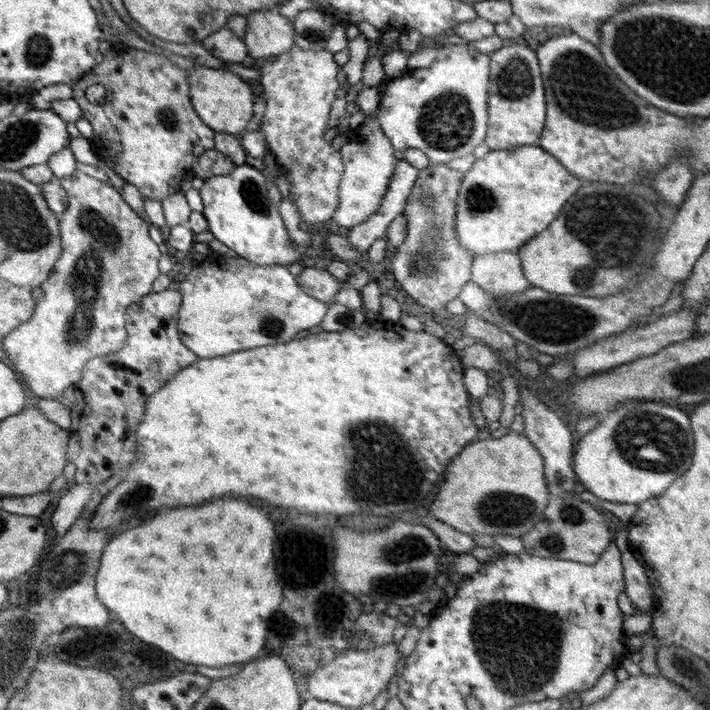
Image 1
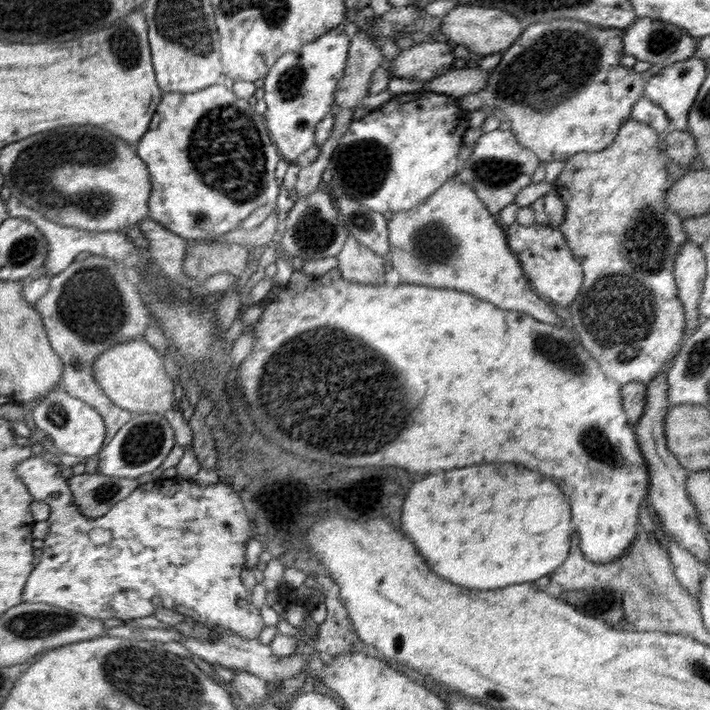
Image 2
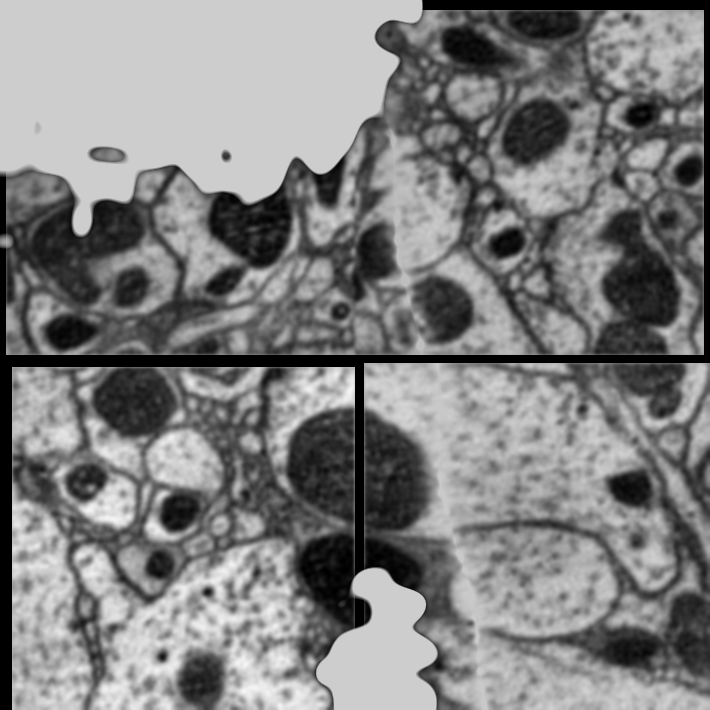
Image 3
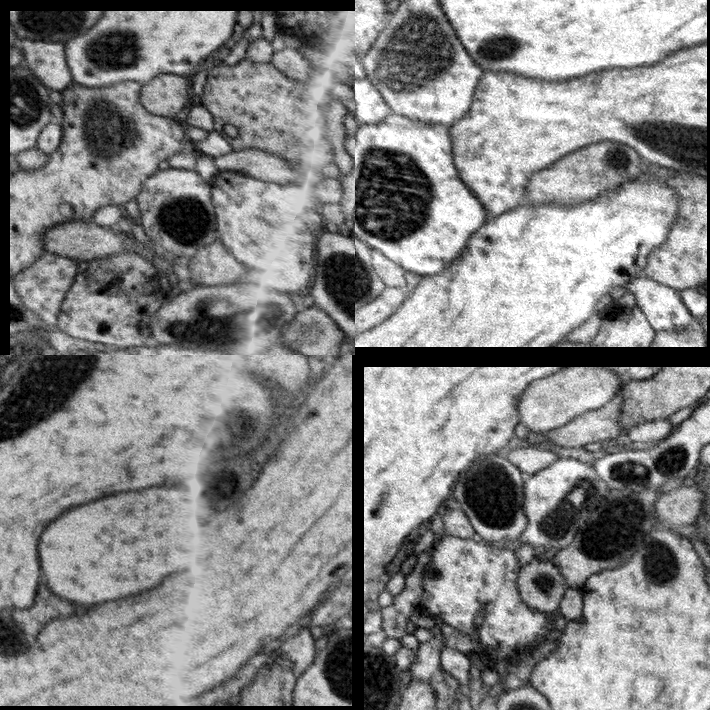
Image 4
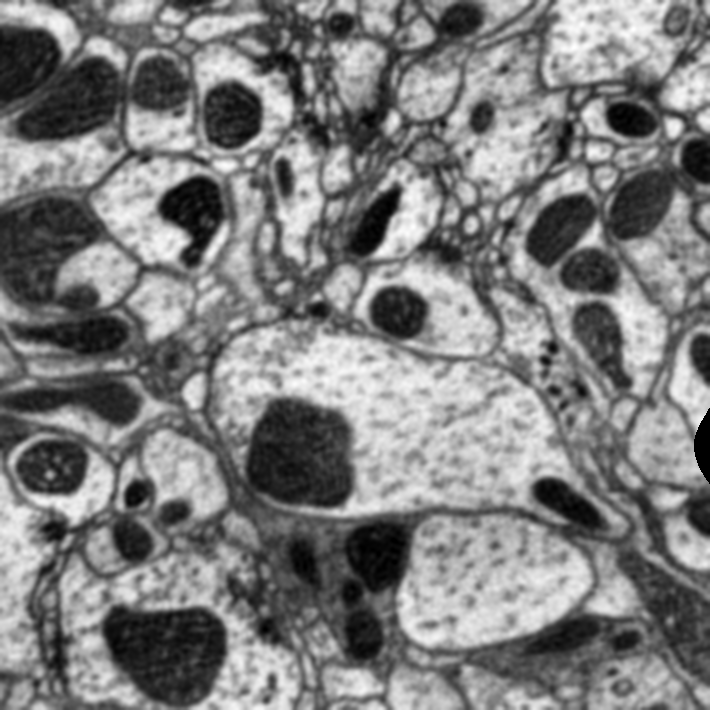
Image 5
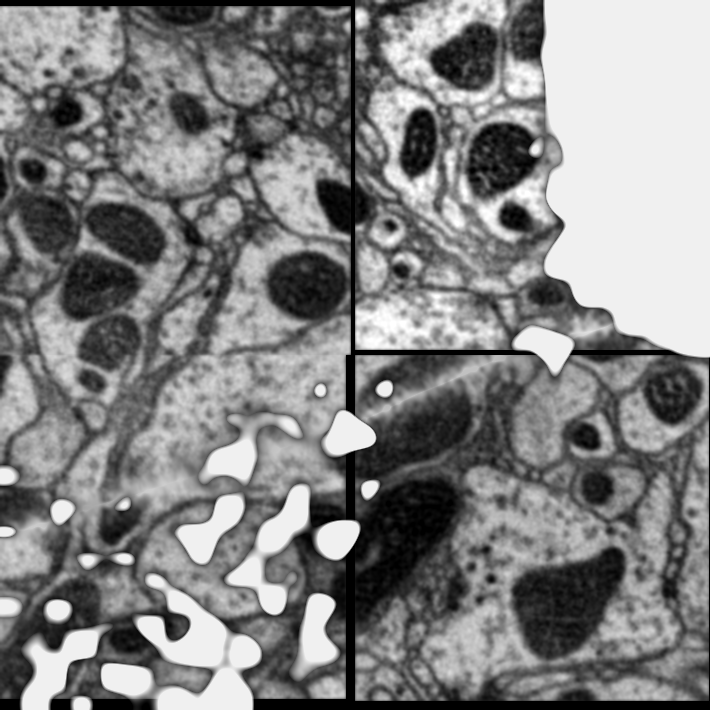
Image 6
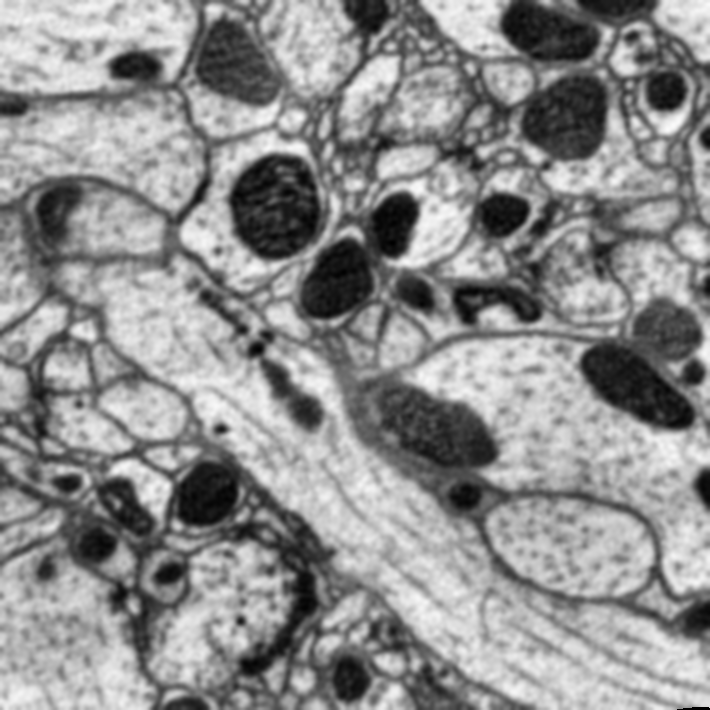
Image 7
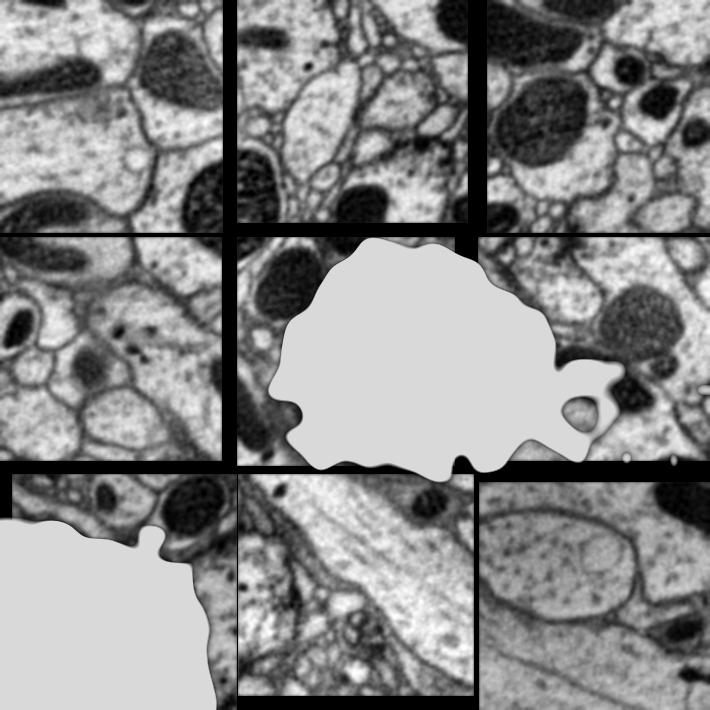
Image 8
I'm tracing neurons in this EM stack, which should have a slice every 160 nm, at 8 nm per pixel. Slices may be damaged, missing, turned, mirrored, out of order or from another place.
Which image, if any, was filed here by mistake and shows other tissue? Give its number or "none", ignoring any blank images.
none

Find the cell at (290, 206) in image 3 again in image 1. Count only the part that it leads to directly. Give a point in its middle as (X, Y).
(507, 195)

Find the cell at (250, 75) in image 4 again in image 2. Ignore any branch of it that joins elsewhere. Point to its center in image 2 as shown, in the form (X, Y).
(430, 59)

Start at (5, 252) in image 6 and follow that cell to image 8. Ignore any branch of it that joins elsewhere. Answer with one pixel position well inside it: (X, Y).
(668, 214)

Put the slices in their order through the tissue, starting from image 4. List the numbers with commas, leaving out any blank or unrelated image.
4, 7, 8, 2, 3, 6, 5, 1

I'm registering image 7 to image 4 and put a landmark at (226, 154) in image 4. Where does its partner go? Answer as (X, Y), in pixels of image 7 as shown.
(454, 150)

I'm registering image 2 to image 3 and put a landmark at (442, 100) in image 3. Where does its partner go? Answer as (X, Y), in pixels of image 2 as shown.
(443, 29)

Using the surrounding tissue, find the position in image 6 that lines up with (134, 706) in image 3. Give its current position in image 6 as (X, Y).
(636, 630)

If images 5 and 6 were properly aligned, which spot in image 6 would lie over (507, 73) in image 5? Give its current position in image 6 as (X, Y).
(154, 63)

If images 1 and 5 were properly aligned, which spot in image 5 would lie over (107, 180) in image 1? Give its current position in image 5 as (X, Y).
(551, 171)

